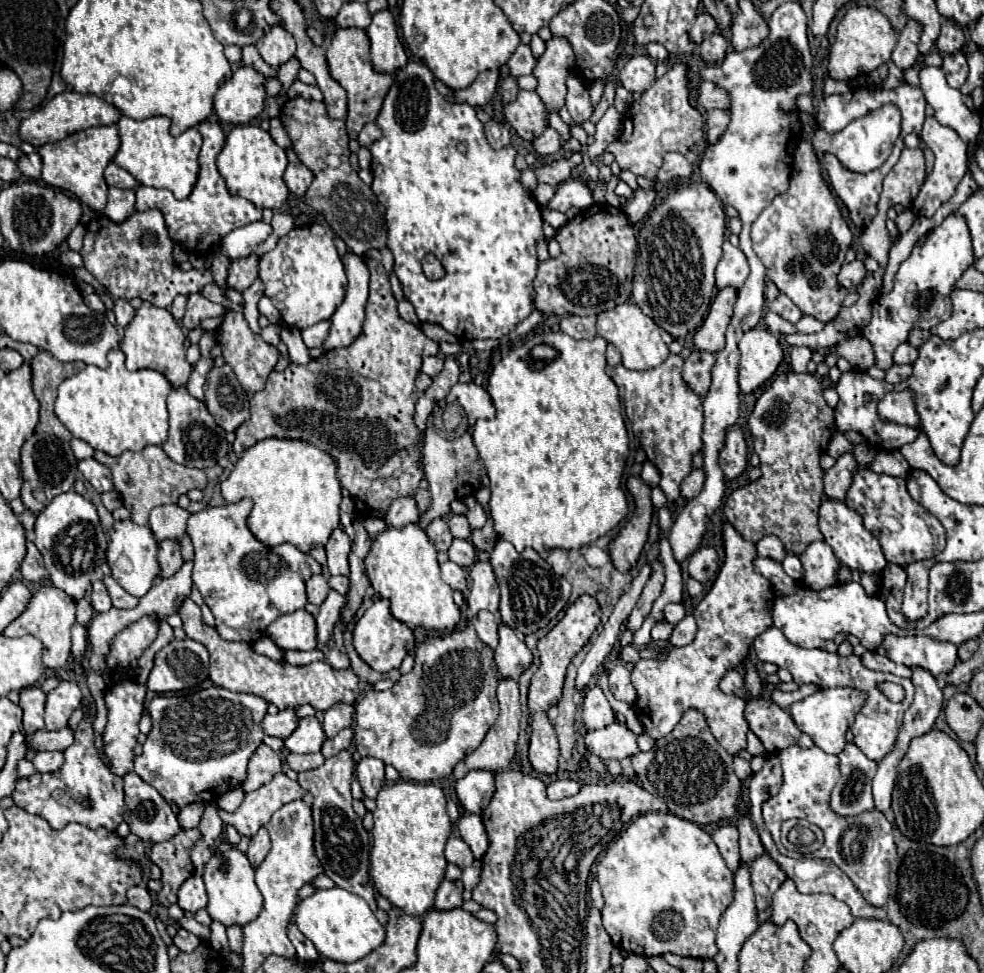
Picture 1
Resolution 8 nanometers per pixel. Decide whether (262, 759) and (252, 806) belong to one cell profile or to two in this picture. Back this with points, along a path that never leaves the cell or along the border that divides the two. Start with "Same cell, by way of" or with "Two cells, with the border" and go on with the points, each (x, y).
Two cells, with the border (246, 794), (256, 791), (261, 785), (266, 785), (269, 781), (273, 780), (273, 777), (284, 771)

